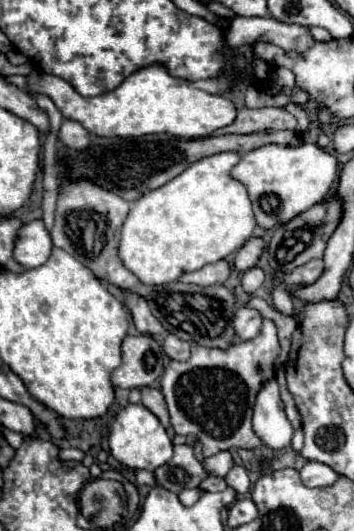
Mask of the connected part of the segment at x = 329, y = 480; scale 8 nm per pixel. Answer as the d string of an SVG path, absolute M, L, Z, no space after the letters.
M308 461L300 469L300 477L302 477L302 483L306 487L330 487L336 483L338 473L334 473L334 469L330 469L328 465Z

